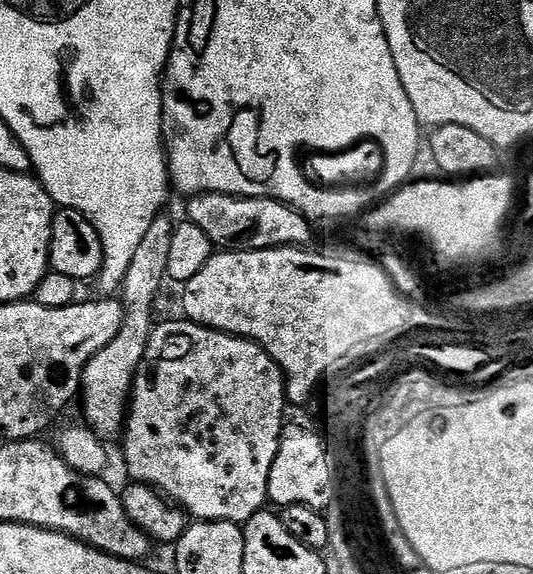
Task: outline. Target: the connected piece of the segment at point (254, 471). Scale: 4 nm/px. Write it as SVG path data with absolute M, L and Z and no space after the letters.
M179 318L168 320L151 329L148 337L148 349L144 351L144 361L132 381L130 407L126 412L126 423L122 429L124 440L124 464L128 467L131 479L138 484L147 484L163 494L173 505L179 506L193 521L225 520L241 526L248 523L254 514L258 514L269 503L268 479L274 466L274 458L278 454L280 435L284 433L286 417L286 377L278 362L253 340L241 336L232 336L229 332L219 332L216 328L207 328L204 324L195 324L193 320Z

